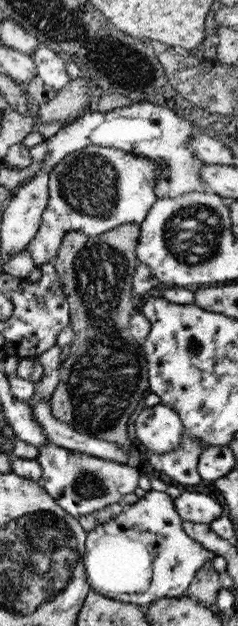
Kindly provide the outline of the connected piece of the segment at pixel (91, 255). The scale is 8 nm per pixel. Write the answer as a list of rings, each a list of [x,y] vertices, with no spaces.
[[[138,223],[119,225],[95,237],[85,236],[81,231],[66,232],[52,261],[69,305],[72,339],[69,354],[60,362],[57,386],[48,400],[50,415],[81,434],[121,445],[126,453],[129,447],[126,422],[141,395],[149,390],[143,354],[140,352],[141,341],[130,335],[128,323],[137,307],[137,298],[132,292],[132,274],[137,265],[134,243],[138,234]]]

